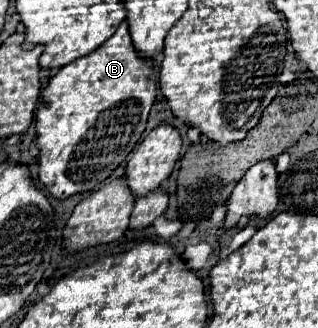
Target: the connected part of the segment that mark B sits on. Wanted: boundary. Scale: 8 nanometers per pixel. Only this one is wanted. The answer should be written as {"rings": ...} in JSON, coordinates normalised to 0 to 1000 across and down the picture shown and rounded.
{"rings":[[[393,64],[374,76],[362,107],[343,113],[299,162],[186,210],[186,223],[167,229],[154,259],[135,271],[129,314],[110,351],[110,436],[129,460],[123,552],[142,564],[142,576],[186,613],[204,613],[242,588],[299,582],[431,448],[456,399],[475,320],[487,314],[487,290],[494,247],[475,192],[437,174],[437,162],[425,155]]]}

